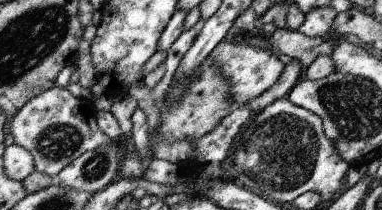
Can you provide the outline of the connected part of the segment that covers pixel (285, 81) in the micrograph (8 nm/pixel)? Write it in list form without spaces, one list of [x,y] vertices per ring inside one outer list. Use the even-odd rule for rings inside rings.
[[[292,61],[285,65],[284,69],[280,72],[279,78],[267,90],[247,101],[243,106],[246,106],[252,113],[256,113],[268,104],[271,104],[275,99],[280,99],[295,84],[295,80],[299,76],[299,67],[300,63],[298,61]]]

